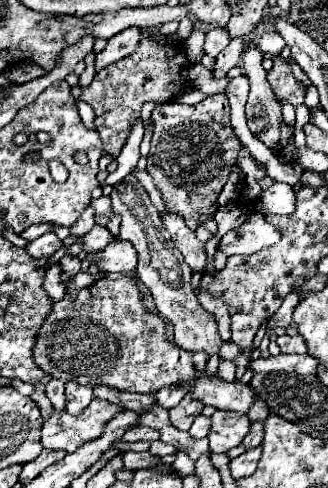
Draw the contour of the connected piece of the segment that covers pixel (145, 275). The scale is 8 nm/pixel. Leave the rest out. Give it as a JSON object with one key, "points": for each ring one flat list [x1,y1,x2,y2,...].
{"points":[[125,179,117,183,111,191,111,201,113,201,113,211,121,215,121,235,119,239,129,239,133,247,139,253,139,265,137,265,137,275,141,281,151,289,151,295,155,299,155,305,159,313,167,319,173,321,175,325,175,343,187,351,205,351,207,357,217,355,221,347,221,337,217,333,217,323,215,317,205,311,197,303,197,293,191,289,191,275,193,271,185,263,183,255,179,249,173,247,171,237,167,231,161,227,161,217,157,209,153,207,147,191,139,181]]}

